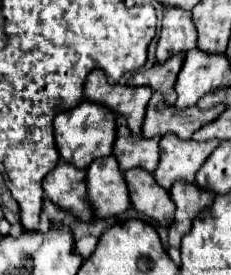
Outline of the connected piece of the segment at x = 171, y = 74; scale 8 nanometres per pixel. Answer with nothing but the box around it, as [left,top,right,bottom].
[129,52,185,104]

